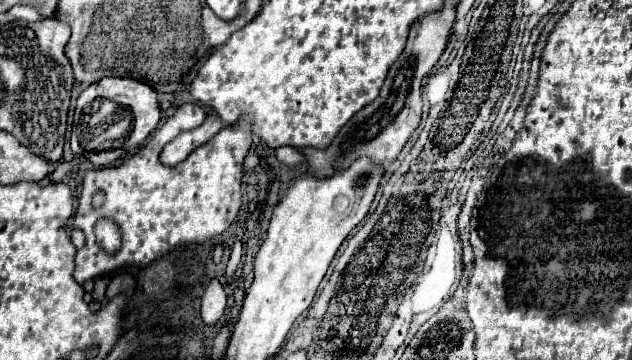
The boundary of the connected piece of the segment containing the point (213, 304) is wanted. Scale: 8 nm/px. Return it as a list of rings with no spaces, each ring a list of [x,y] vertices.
[[[214,278],[209,283],[201,302],[201,317],[207,325],[214,325],[226,310],[227,295],[223,285]]]

